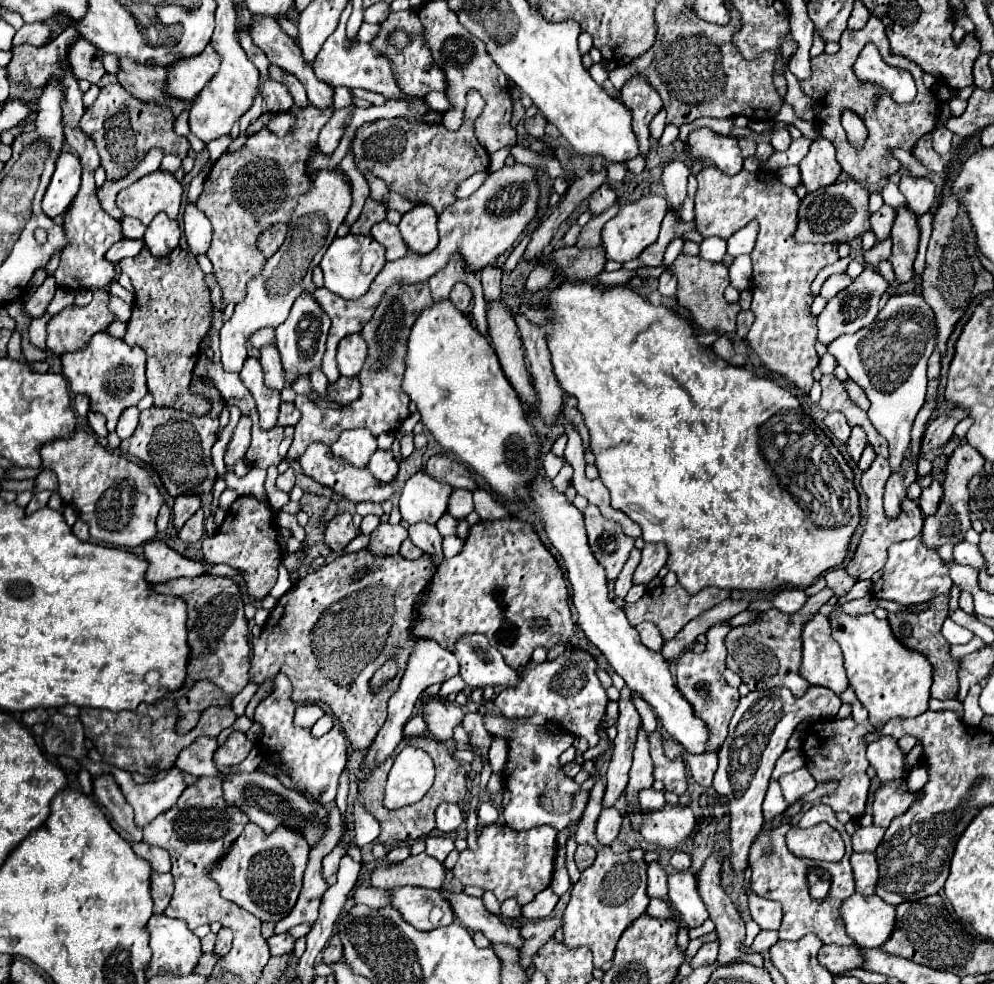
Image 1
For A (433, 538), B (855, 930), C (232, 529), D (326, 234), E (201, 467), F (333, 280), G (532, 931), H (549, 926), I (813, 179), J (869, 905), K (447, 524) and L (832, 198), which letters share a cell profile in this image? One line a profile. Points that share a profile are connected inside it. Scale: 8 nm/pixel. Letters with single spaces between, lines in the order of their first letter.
A
B J
C
D
E
F
G H
I
K
L

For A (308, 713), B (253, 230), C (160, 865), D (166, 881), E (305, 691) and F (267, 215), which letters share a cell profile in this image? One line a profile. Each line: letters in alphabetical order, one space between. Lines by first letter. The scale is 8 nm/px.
A
B F
C
D
E

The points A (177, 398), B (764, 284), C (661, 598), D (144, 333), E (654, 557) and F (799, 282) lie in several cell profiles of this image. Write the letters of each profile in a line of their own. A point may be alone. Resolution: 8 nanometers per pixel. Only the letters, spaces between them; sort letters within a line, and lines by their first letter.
A D
B F
C
E

